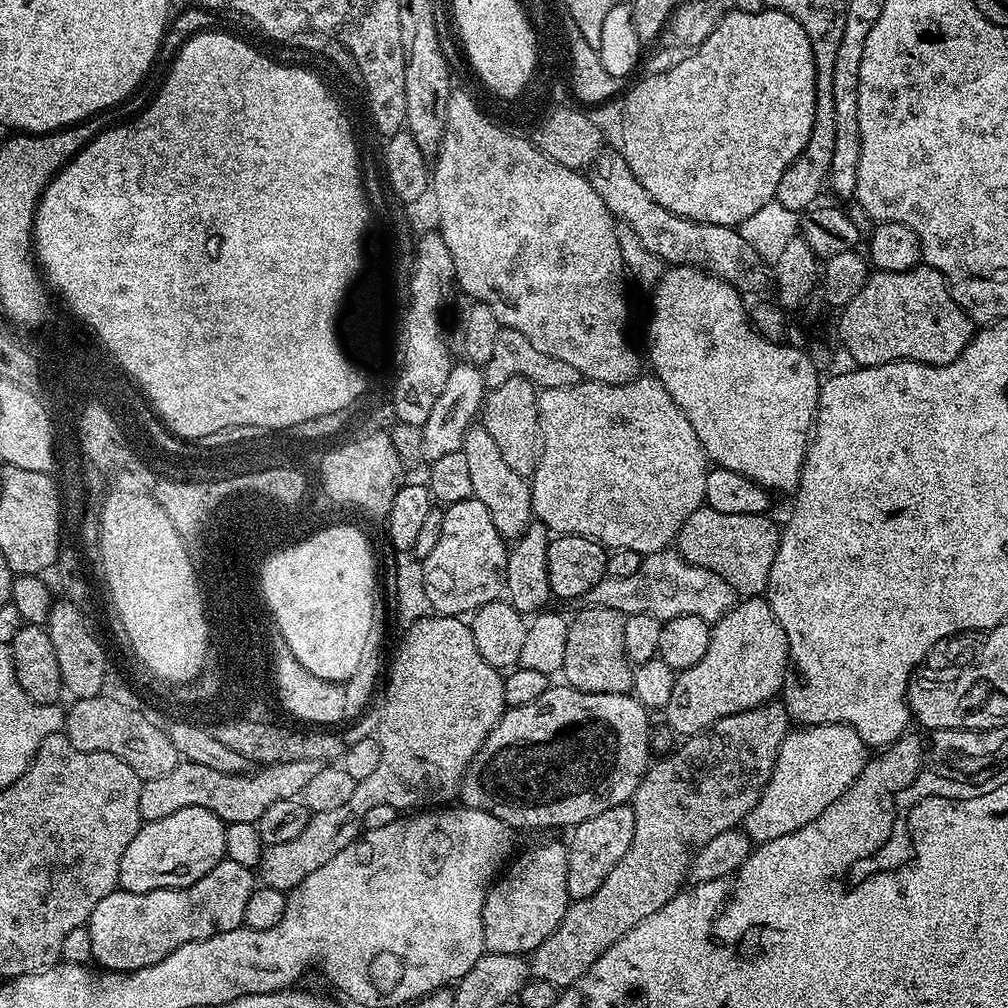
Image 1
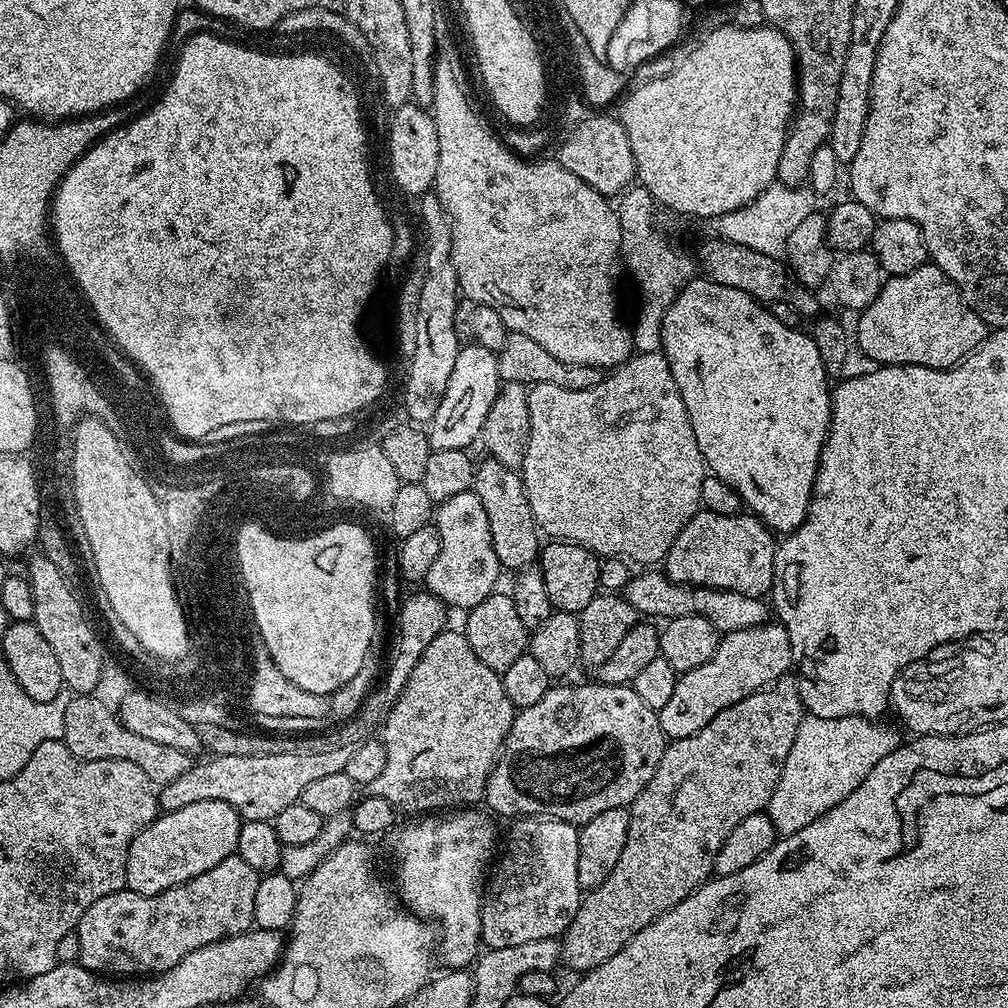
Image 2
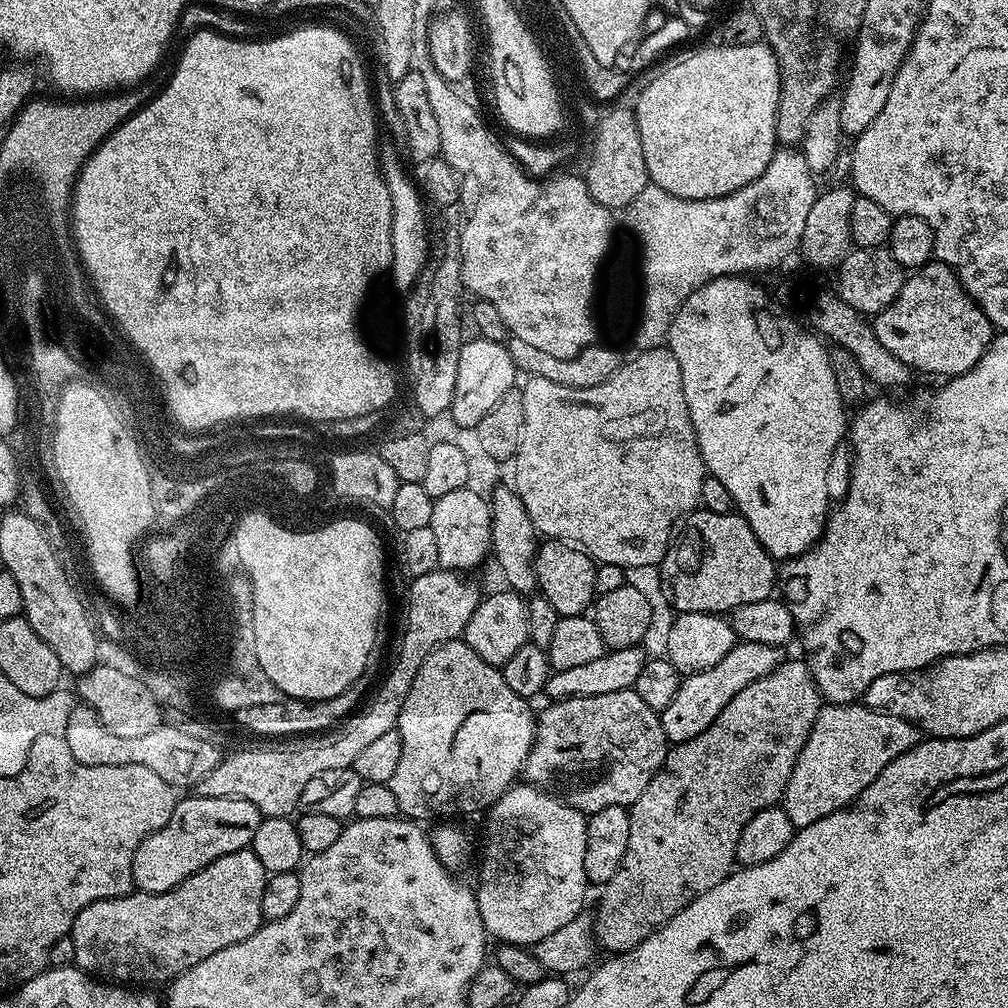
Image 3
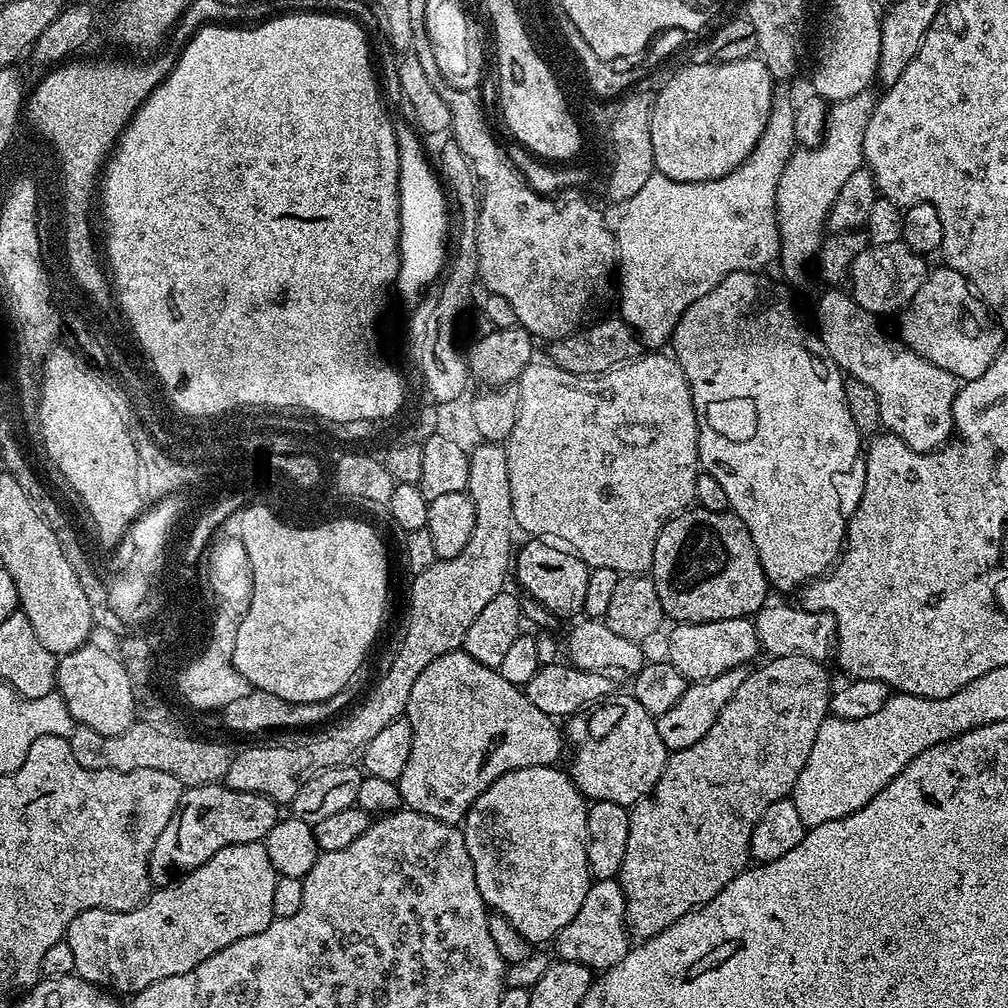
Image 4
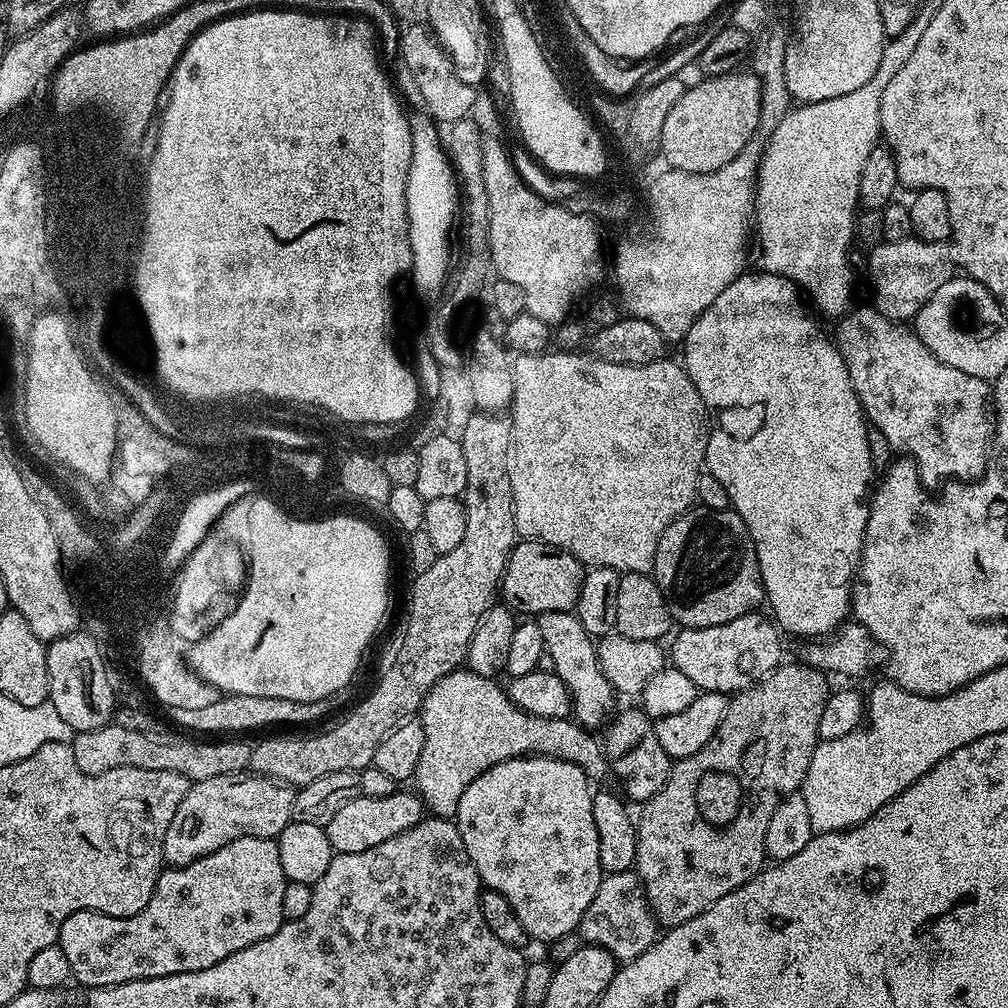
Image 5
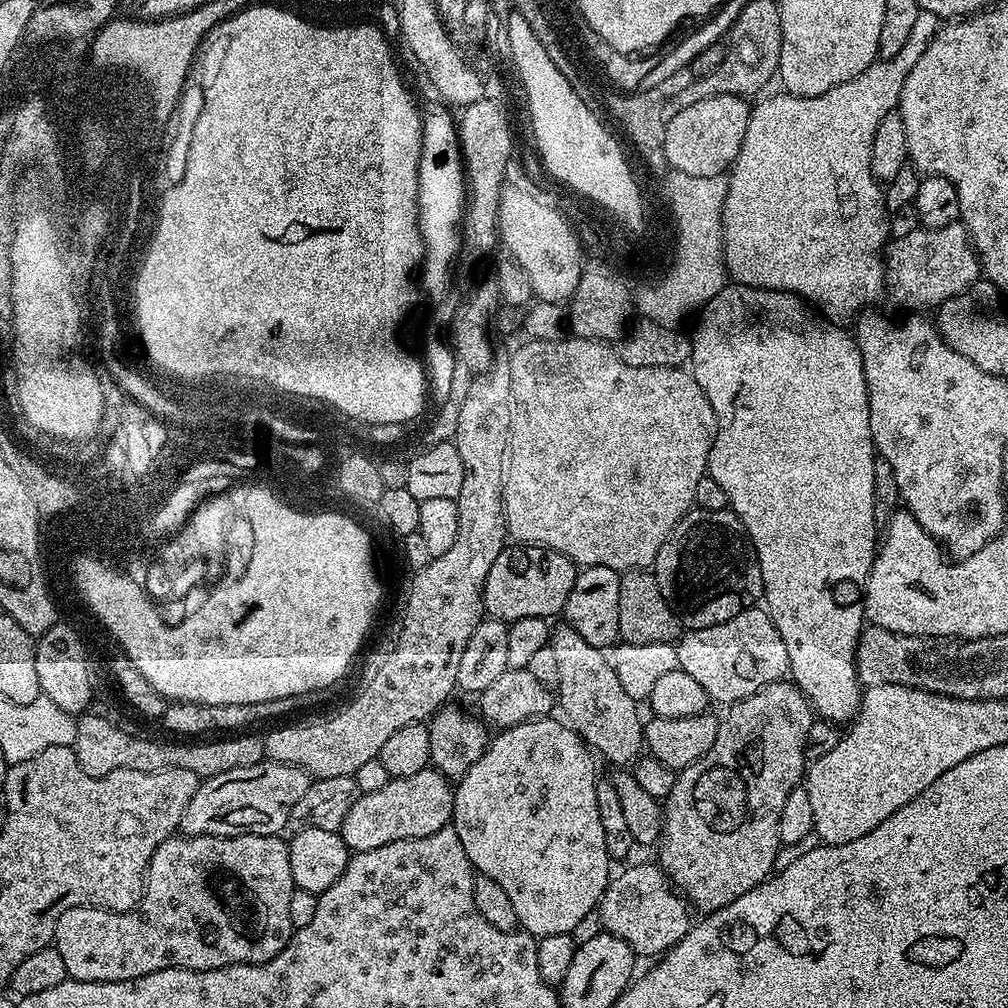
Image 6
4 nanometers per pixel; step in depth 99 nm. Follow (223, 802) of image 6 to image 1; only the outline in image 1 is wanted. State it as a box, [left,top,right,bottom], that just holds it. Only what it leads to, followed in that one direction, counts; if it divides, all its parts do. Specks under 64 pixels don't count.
[119,806,225,892]

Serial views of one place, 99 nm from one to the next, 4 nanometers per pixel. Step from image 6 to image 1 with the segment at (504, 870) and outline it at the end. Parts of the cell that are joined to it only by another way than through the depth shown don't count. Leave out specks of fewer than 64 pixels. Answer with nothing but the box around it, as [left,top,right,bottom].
[482,840,570,956]

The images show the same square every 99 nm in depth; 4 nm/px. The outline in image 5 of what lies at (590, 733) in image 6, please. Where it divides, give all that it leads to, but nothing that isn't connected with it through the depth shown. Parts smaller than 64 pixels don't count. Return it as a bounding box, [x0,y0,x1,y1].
[535,612,618,730]

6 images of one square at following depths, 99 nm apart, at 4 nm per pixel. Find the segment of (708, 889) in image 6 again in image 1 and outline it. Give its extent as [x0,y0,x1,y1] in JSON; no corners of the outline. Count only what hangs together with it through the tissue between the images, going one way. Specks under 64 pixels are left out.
[530,702,790,990]

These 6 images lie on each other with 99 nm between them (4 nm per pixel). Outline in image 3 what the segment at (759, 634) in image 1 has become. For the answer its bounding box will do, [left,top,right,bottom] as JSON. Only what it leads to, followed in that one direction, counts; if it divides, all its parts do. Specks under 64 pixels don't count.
[660,642,782,744]

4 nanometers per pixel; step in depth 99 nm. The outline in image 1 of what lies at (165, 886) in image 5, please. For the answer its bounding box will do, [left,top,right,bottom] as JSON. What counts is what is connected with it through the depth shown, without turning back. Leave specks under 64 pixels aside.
[86,858,257,972]

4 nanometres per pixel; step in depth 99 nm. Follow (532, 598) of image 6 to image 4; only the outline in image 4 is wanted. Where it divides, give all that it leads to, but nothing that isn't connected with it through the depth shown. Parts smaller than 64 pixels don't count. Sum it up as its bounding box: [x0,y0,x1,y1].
[514,538,590,618]

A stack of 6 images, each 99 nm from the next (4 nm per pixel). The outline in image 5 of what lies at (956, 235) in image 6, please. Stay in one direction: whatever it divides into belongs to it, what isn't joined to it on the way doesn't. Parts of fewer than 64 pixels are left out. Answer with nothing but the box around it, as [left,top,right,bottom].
[868,238,954,322]

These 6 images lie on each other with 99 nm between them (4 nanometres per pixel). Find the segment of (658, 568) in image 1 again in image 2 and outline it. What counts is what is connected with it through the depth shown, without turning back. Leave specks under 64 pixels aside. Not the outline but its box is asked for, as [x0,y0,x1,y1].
[622,570,769,634]

